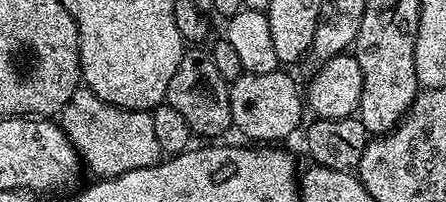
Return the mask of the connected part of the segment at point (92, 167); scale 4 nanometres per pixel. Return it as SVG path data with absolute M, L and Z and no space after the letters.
M87 88L77 89L71 100L67 100L59 115L59 125L76 148L84 169L90 170L94 179L118 178L139 168L151 168L162 161L150 111L128 110L107 104Z

